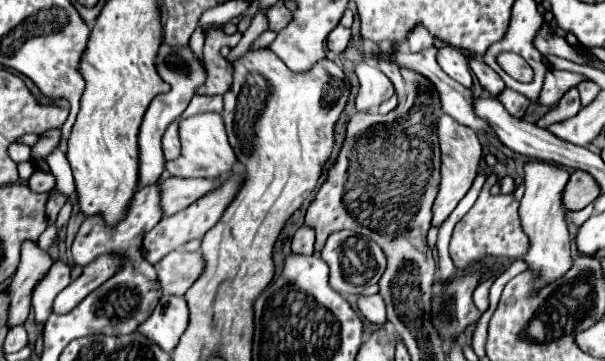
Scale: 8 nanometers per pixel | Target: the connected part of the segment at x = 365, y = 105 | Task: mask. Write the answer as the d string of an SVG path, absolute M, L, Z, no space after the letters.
M360 62L356 66L356 76L360 80L360 90L356 98L356 108L360 112L376 110L382 102L386 102L390 96L394 96L392 82L378 70L378 66Z

